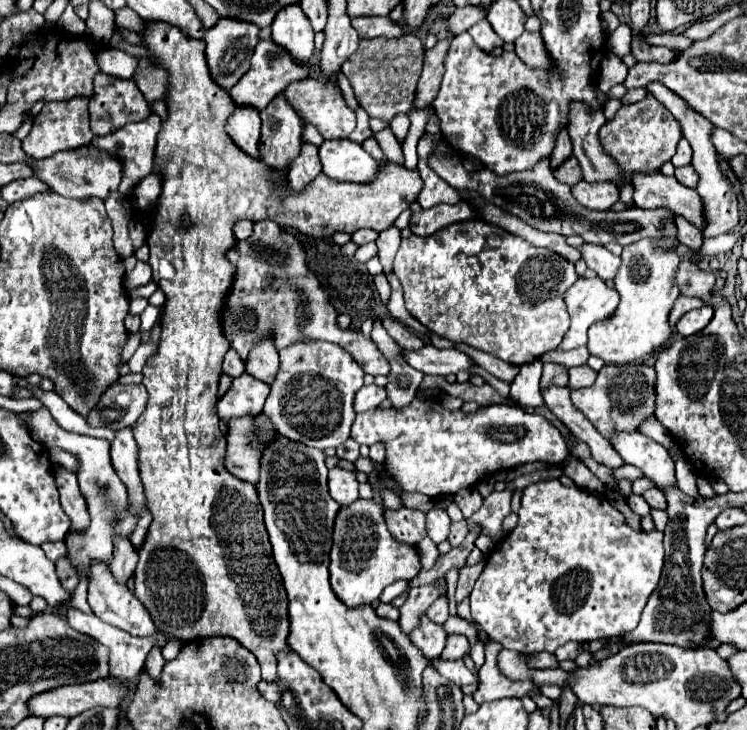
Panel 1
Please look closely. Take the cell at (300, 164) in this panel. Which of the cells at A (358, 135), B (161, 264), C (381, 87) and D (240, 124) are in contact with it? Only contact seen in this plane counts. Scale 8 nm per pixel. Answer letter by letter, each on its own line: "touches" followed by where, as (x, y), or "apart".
A: apart
B: touches (304, 188)
C: apart
D: apart

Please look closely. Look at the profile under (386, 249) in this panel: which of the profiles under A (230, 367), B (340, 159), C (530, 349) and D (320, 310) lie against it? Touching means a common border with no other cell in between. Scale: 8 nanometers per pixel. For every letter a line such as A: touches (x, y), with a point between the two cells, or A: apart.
A: apart
B: apart
C: touches (395, 255)
D: apart

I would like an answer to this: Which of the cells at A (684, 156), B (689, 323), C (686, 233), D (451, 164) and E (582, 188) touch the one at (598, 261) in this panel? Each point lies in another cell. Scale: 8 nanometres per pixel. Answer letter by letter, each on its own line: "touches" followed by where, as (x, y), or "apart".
A: apart
B: apart
C: apart
D: touches (594, 243)
E: apart

